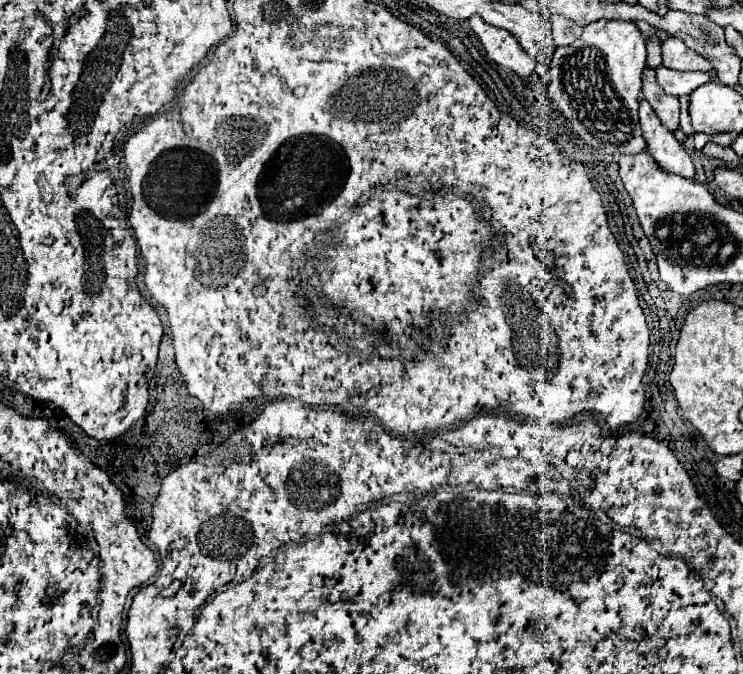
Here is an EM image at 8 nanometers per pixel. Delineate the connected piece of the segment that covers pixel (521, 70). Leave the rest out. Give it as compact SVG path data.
M472 16L470 26L478 34L490 60L514 70L522 78L530 76L534 72L534 68L536 68L534 60L530 60L530 56L524 52L524 48L520 48L518 40L514 38L512 32L492 26L492 24L484 22L480 16Z

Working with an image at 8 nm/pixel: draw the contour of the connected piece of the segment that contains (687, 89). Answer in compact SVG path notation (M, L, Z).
M664 66L656 68L658 84L670 92L672 96L682 96L682 94L692 94L698 86L706 82L714 82L718 78L716 70L710 72L700 72L700 70L686 70L686 72L676 72Z

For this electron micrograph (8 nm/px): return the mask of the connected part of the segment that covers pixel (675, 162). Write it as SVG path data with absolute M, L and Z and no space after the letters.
M640 100L640 126L642 136L648 144L648 154L658 162L658 166L676 176L684 176L688 180L694 178L694 164L684 146L676 140L676 136L662 126L660 118L654 114L654 108L646 104L646 100Z

